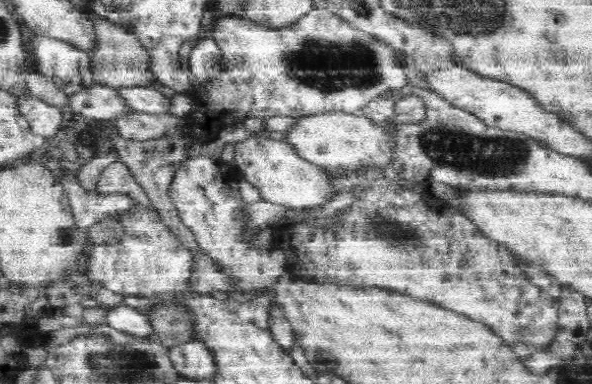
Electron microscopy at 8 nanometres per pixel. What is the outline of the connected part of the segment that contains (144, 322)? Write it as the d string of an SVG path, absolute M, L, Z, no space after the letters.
M126 304L111 308L106 315L106 323L117 330L131 334L135 339L148 341L158 335L150 316Z

